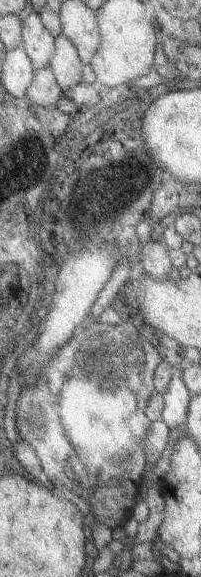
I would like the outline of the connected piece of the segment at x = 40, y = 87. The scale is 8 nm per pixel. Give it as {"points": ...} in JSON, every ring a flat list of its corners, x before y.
{"points":[[49,65,40,67,40,69,33,69,32,81,25,91,28,102,32,105,48,107,48,105,56,103,60,93,62,91,60,91]]}

